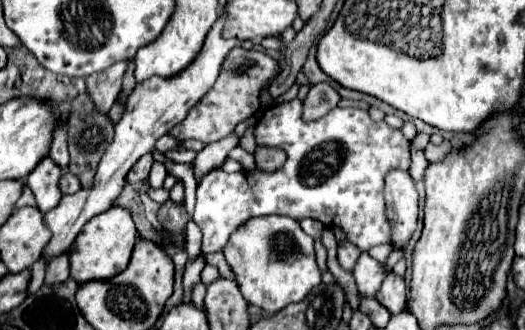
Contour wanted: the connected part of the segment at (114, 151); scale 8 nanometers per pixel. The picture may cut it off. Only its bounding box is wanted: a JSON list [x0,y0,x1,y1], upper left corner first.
[43,16,237,264]

